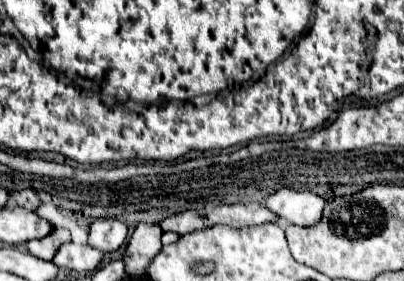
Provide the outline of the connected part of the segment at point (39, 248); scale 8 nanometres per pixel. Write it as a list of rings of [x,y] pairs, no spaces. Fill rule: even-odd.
[[[54,228],[52,234],[48,234],[46,238],[30,240],[26,246],[32,256],[42,258],[42,260],[52,260],[54,254],[58,252],[58,248],[66,242],[70,242],[70,232],[66,228]]]

